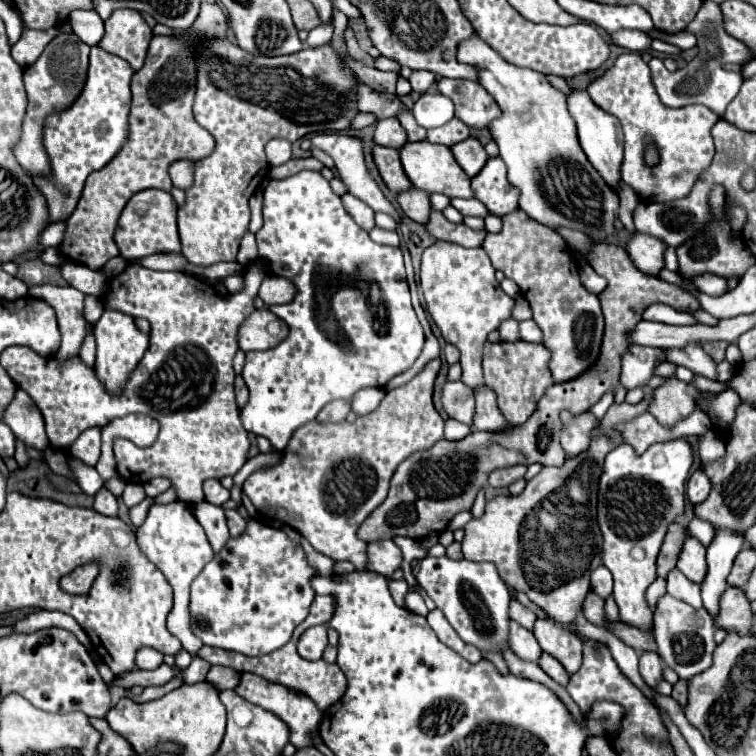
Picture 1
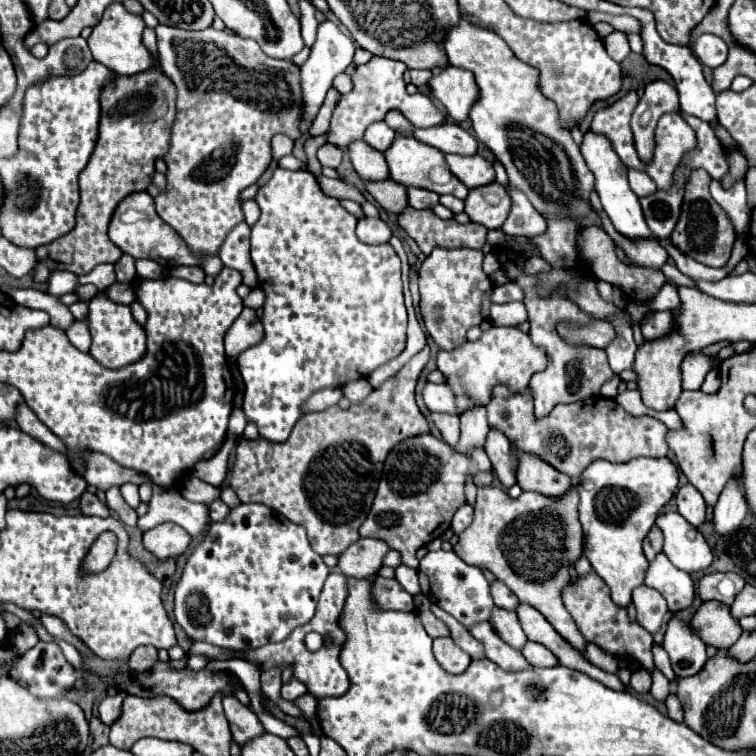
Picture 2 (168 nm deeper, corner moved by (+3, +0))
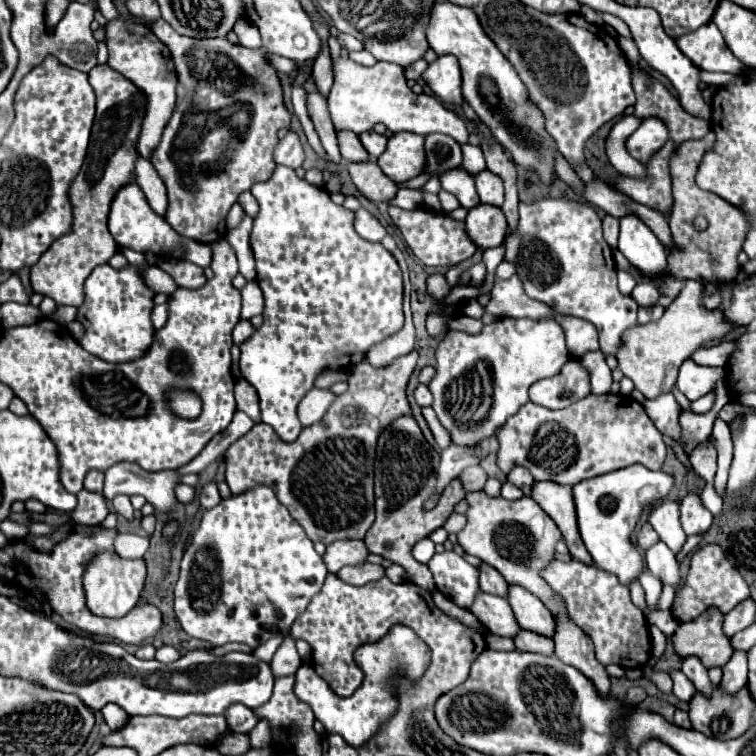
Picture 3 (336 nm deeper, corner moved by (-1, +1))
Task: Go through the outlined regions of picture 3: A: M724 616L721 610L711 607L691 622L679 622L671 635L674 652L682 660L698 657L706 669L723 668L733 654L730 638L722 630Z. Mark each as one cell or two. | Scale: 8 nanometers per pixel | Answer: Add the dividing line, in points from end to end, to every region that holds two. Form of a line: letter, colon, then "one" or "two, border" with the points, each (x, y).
A: one

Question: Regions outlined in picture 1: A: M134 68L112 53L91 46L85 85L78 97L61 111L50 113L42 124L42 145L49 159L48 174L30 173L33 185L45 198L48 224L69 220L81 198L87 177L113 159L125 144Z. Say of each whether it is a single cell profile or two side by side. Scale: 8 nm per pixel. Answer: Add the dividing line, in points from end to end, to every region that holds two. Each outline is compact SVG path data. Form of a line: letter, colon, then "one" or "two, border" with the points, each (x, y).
A: one

